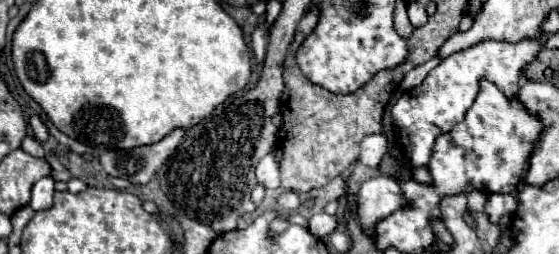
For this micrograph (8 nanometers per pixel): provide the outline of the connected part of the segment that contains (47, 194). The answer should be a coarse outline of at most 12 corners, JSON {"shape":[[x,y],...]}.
{"shape":[[42,178],[32,186],[32,210],[52,206],[54,180]]}

